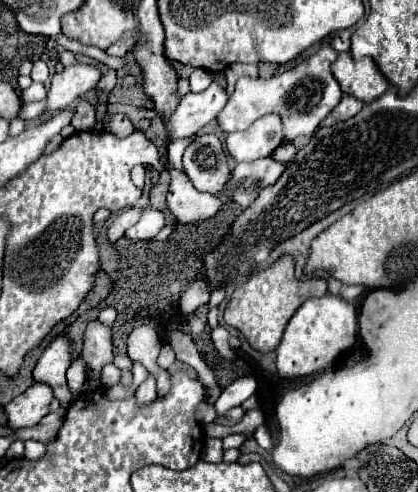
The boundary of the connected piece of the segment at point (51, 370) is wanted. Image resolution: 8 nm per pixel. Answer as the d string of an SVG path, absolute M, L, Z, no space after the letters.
M55 338L45 352L41 354L41 358L35 364L33 370L33 378L35 382L43 382L49 384L53 388L53 394L57 400L61 400L63 408L67 408L75 396L69 392L67 388L67 380L65 380L65 372L71 364L71 352L69 352L69 340L67 338Z

